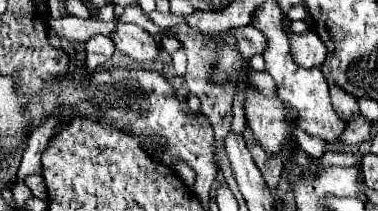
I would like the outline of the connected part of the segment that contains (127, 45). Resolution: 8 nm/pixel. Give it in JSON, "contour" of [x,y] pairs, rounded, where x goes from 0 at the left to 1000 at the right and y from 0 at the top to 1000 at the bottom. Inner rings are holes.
{"contour":[[[317,109],[296,166],[296,194],[312,242],[370,299],[407,289],[423,261],[423,223],[413,213],[407,175],[354,109]]]}

